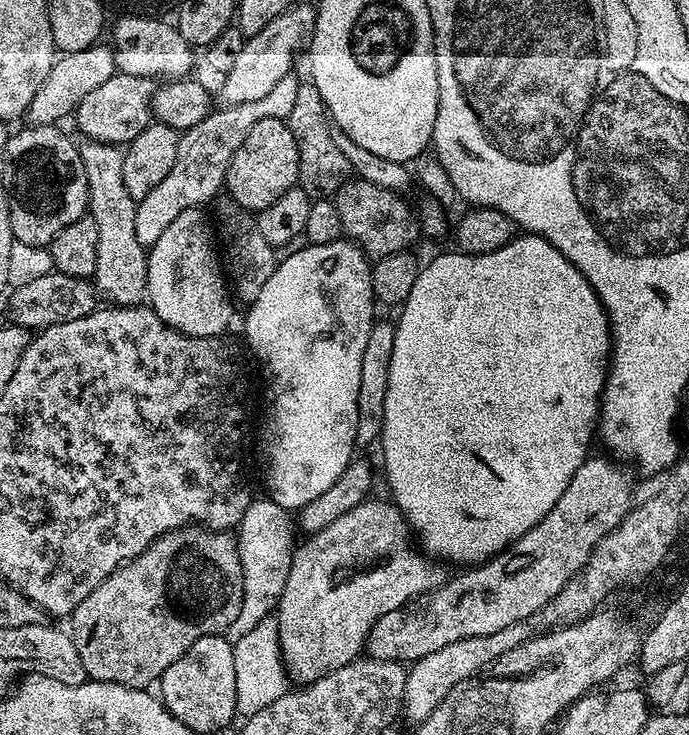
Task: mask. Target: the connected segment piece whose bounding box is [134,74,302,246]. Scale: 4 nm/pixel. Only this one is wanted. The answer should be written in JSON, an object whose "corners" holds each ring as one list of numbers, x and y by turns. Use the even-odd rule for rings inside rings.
{"corners":[[290,74,282,78,282,82,277,82,270,94,258,98,258,102,239,104,234,110,220,110,224,112,213,110,206,118,202,118,202,122,198,122,198,126,183,129,178,142,178,158,174,158,170,174,166,174,166,178,162,178,162,182,158,182,158,186,154,186,154,190,150,190,150,194,146,194,146,198,142,198,136,205,134,230,138,233,138,242,145,246,158,242,158,238,162,238,166,231,166,226,170,226,170,222,174,222,174,218,178,218,182,210,211,205,225,187,230,158,234,158,246,134,250,134,251,128,257,122,262,122,262,118,287,121,300,83,301,77]]}

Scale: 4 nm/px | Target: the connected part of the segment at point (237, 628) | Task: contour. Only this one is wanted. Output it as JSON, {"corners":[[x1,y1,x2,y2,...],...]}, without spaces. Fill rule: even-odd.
{"corners":[[256,498,248,504,236,527,236,545,243,568,243,598,238,617,227,627,223,636,233,646,250,632,258,622,267,619,274,611,285,589,290,574,292,554,296,549,294,524,289,513,267,498]]}

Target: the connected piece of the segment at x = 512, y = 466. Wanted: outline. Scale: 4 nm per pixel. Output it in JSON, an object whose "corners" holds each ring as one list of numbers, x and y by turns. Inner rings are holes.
{"corners":[[520,234,517,235,515,240,490,254,472,256,468,252,451,251,434,257,429,264,425,263,421,267,418,282,414,282,414,292,410,294,410,298,404,300,402,307,399,309,399,312,401,311,400,320,395,321,394,354,390,357,390,382,386,382,384,429,380,431,378,448,384,451,384,472,388,475,389,486,392,487,390,499,393,504,400,507,400,513,408,521,408,526,412,529,419,547,429,557,435,558,437,561,447,562,449,565,452,563,464,564,460,566,475,566,497,556,498,553,511,546,518,538,522,538,522,534,534,530,534,526,538,526,538,522,542,522,542,518,546,518,546,514,550,514,550,510,554,510,554,502,558,502,558,498,562,498,562,493,566,491,566,486,570,486,570,478,574,478,578,466,582,466,585,460,589,459,590,451,588,452,588,447,592,444,592,432,594,436,594,429,598,424,600,395,604,392,604,383,608,381,608,369,610,367,610,357,612,356,612,332,608,323,607,311,598,298,598,294,592,289,590,282,586,282,584,275,552,245,551,239,531,234]]}

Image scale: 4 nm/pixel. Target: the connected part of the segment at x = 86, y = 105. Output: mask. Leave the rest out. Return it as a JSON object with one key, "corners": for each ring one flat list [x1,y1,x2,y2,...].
{"corners":[[117,71,115,76,102,82,75,110,74,121,80,127,81,137,97,140,103,144,127,146,142,130,146,130,153,123,152,96,158,87,155,79,147,76,131,76]]}

